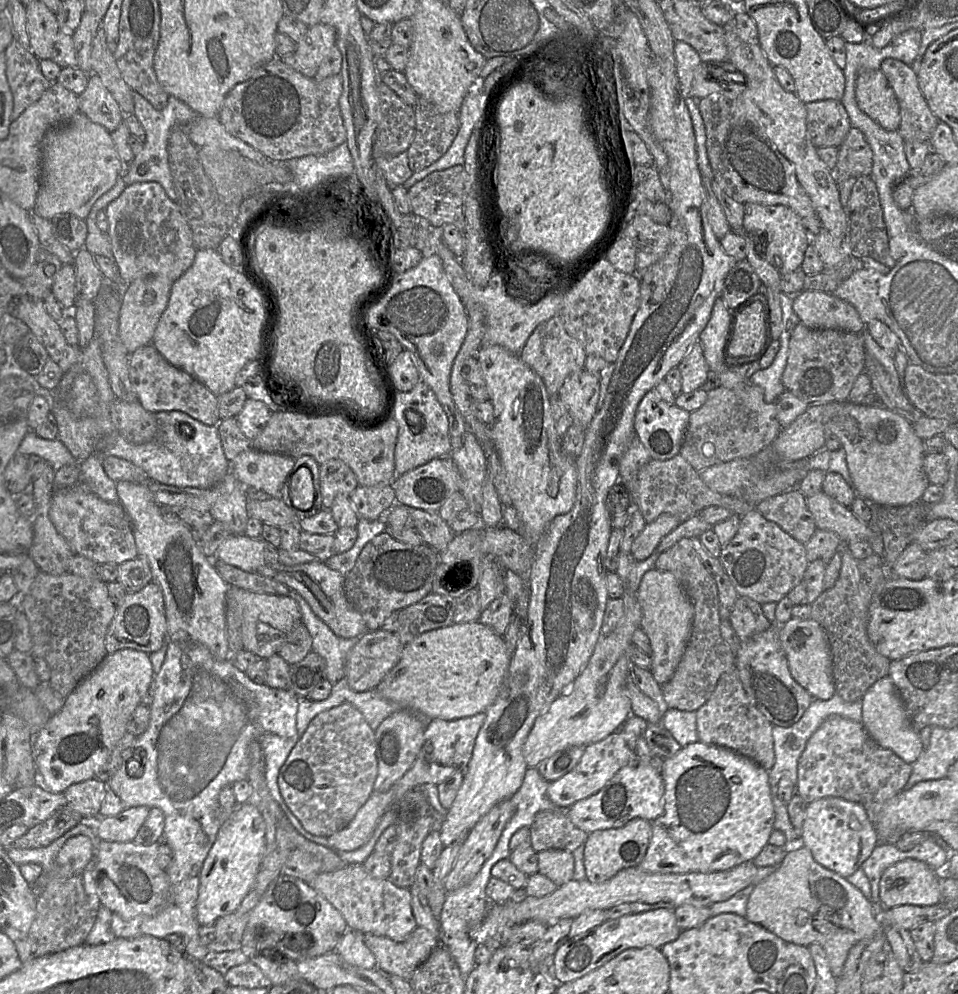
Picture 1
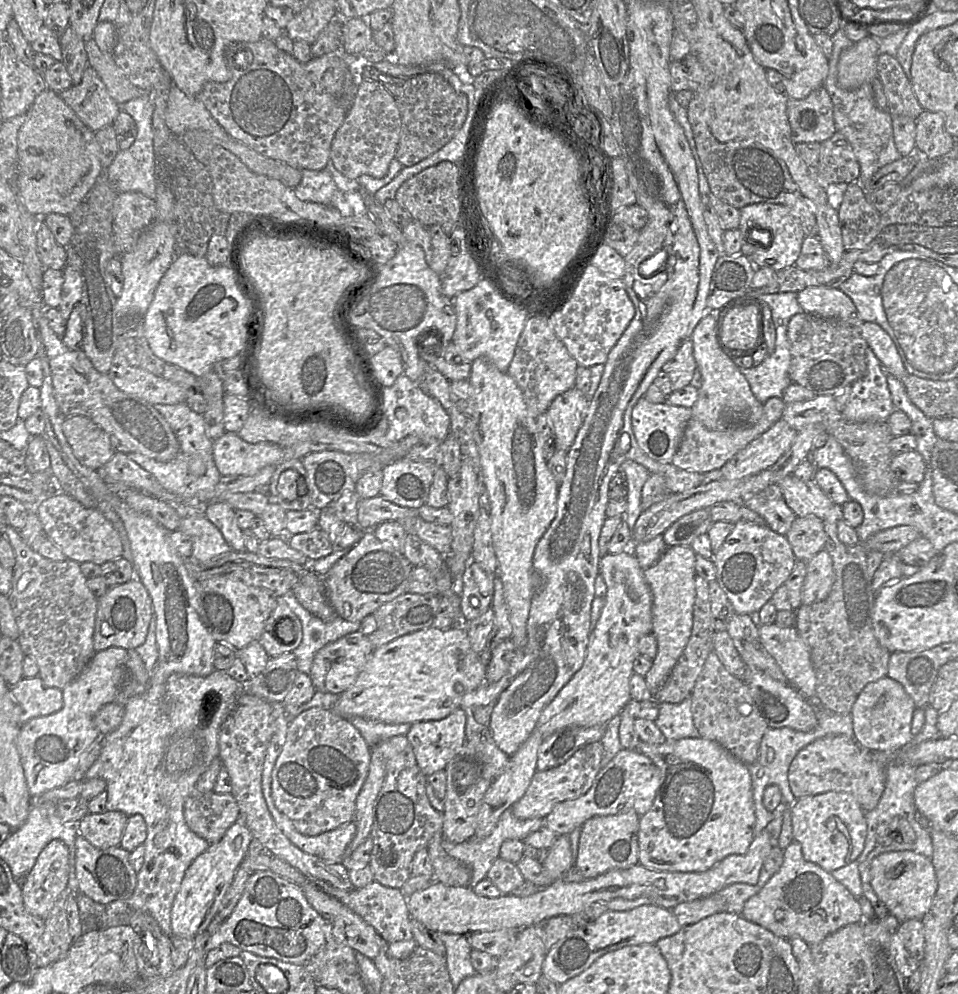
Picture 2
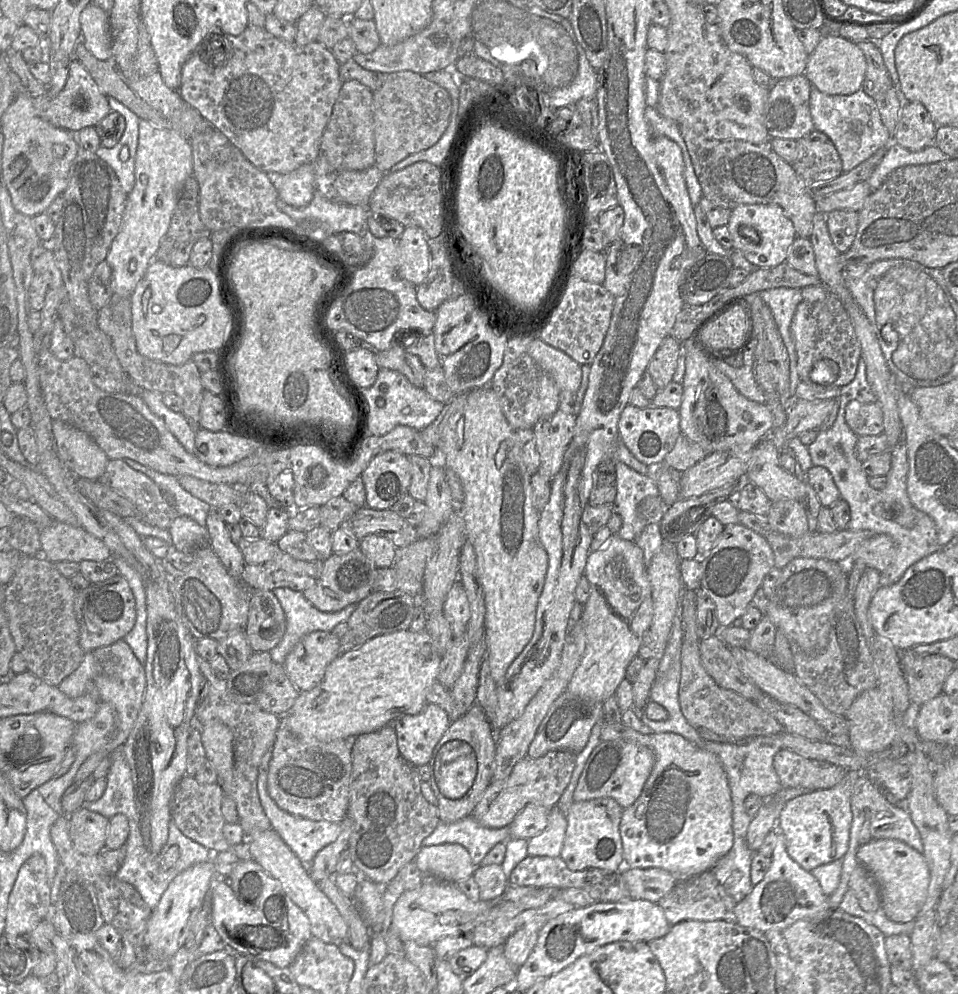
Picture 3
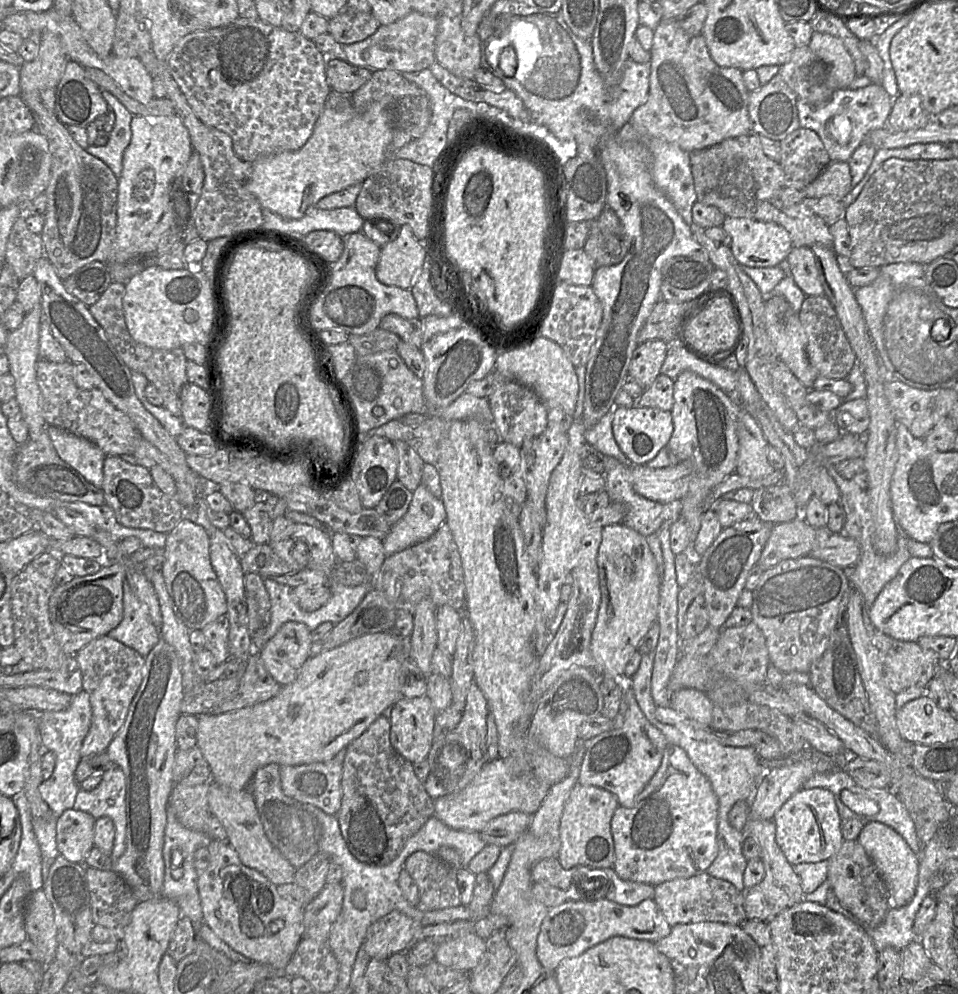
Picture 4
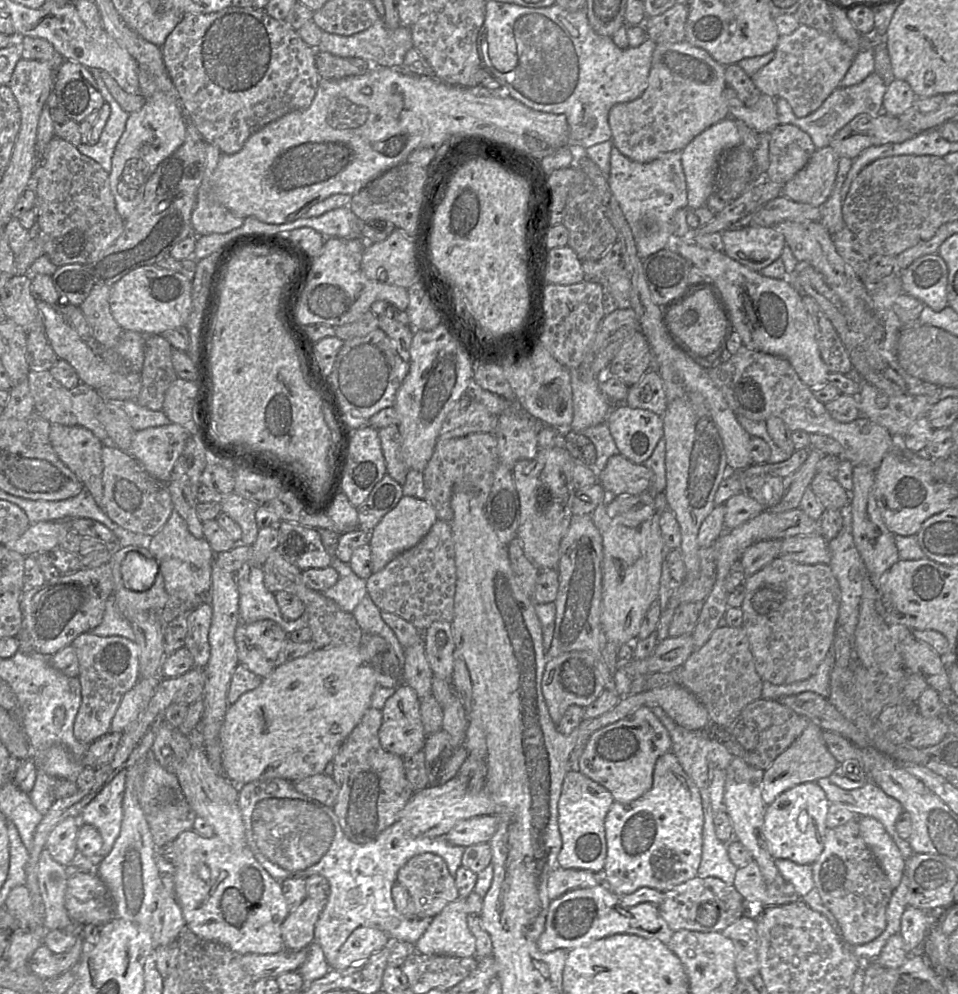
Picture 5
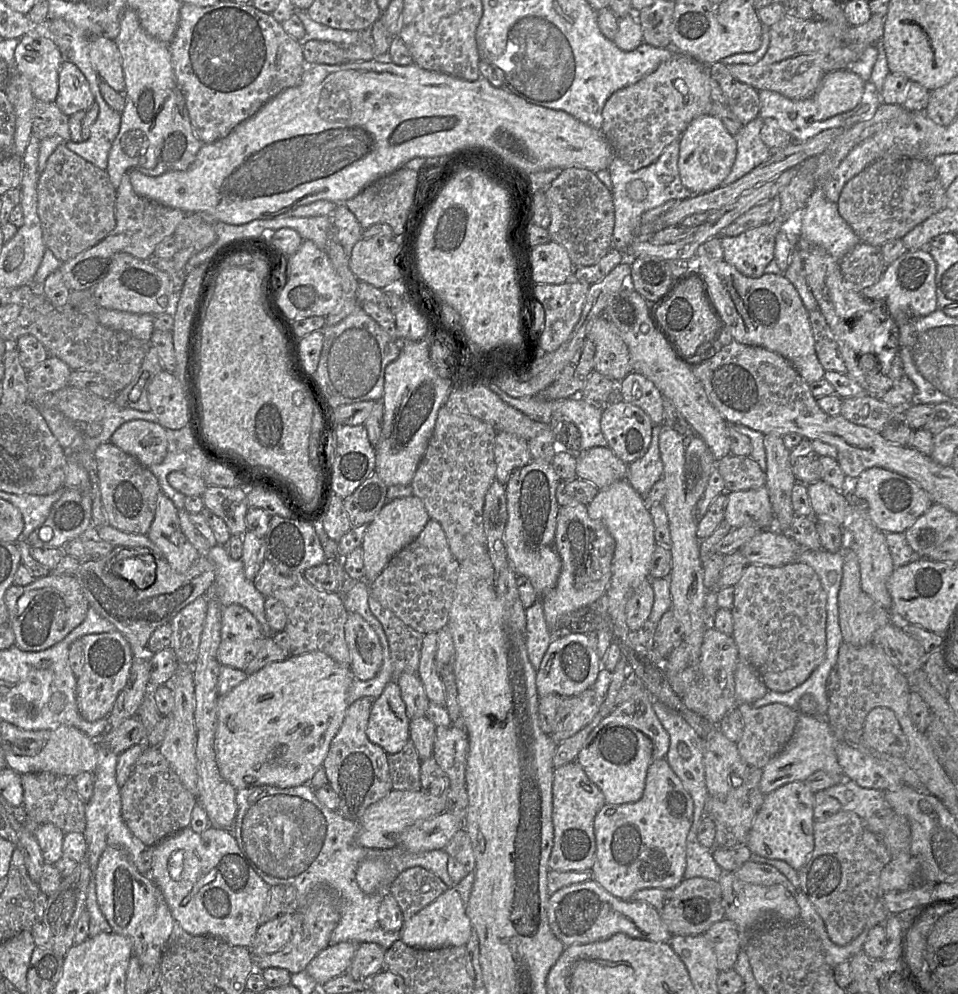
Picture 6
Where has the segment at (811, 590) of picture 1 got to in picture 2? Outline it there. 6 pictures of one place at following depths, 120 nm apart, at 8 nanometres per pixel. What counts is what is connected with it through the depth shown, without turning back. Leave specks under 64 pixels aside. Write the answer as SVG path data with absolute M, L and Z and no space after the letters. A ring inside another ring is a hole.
M797 560L788 579L774 592L769 602L777 611L796 611L802 606L801 590L806 576L806 566L806 562Z

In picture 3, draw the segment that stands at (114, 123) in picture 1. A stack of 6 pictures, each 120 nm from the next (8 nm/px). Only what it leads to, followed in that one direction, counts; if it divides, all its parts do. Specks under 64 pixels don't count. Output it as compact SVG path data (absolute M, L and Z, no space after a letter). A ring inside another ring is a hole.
M73 59L70 62L68 78L63 89L58 94L52 95L47 87L45 95L33 98L33 105L42 119L70 132L94 127L112 111L107 96L102 93L90 73L78 59Z

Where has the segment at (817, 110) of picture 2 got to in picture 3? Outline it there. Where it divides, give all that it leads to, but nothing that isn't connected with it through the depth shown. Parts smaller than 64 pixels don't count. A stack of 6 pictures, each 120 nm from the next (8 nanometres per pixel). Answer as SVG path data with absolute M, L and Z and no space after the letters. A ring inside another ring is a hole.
M804 74L779 79L774 87L768 88L763 116L770 138L797 141L815 130L809 107L811 88L812 84Z

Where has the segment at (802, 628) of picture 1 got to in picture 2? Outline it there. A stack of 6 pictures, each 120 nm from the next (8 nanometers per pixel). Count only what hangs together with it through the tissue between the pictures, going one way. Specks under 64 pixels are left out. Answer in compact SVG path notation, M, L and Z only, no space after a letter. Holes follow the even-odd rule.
M760 624L758 630L763 648L774 658L789 684L808 699L814 699L817 678L811 661L810 648L796 627Z

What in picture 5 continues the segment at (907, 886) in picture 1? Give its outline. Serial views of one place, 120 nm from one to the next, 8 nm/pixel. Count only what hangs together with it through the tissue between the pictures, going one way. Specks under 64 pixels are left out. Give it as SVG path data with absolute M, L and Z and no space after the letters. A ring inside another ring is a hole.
M860 817L858 825L864 843L887 876L892 889L896 889L903 880L906 858L878 820Z

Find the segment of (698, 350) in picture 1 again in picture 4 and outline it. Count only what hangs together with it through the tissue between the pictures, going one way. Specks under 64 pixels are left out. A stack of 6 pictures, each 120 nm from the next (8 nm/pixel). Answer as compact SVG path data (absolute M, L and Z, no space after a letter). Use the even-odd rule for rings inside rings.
M659 339L644 342L635 349L629 365L629 375L644 389L661 374L669 345Z

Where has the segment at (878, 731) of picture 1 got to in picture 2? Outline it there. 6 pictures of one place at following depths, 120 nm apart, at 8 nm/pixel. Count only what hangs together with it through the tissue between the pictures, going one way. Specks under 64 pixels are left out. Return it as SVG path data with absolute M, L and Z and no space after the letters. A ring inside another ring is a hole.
M889 676L869 683L859 693L850 712L853 738L860 746L870 751L884 753L897 751L914 739L911 723L915 708L913 699L903 686Z

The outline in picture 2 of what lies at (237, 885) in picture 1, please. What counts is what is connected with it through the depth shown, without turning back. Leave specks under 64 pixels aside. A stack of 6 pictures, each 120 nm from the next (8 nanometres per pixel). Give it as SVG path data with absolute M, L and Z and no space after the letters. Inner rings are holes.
M236 821L222 839L199 855L187 869L171 910L171 927L174 936L195 939L204 931L221 909L223 898L234 876L248 854L254 840L246 824Z

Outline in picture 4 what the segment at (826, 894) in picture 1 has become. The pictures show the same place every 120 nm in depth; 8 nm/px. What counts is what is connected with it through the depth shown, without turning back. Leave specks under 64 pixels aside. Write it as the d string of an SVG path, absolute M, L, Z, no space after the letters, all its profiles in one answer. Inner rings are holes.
M748 819L743 833L745 837L753 837L760 846L759 859L764 865L764 877L762 881L744 892L744 910L746 919L771 921L781 911L792 907L805 900L802 891L800 878L793 870L793 865L788 862L776 842L776 826L773 820L752 820Z

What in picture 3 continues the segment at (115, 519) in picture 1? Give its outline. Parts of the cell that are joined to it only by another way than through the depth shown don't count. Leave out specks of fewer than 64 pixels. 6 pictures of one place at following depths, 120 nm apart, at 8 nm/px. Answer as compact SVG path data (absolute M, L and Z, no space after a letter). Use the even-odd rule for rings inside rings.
M54 521L49 527L40 529L40 542L41 556L53 563L101 562L111 558L107 546L80 525Z

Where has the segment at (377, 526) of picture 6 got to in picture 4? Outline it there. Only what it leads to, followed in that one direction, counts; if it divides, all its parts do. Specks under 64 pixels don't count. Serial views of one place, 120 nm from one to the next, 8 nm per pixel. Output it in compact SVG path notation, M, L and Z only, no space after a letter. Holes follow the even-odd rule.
M420 484L412 493L407 512L391 526L382 540L387 556L426 540L446 521L442 500L435 497L425 485Z

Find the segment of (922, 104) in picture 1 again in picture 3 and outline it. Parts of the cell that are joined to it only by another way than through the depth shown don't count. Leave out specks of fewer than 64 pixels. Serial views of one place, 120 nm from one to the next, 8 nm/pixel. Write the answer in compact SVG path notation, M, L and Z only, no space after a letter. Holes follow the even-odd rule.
M874 40L855 43L863 52L867 63L862 90L878 100L889 88L894 87L882 53Z

